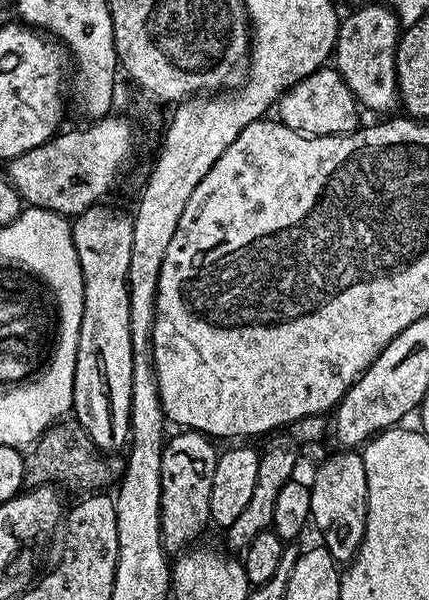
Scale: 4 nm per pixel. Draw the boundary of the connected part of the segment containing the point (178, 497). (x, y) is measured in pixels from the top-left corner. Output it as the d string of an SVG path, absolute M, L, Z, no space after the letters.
M181 430L178 433L166 439L161 452L161 540L169 554L186 551L205 524L210 523L211 478L215 478L219 455L218 449L213 449L214 441L204 432Z

